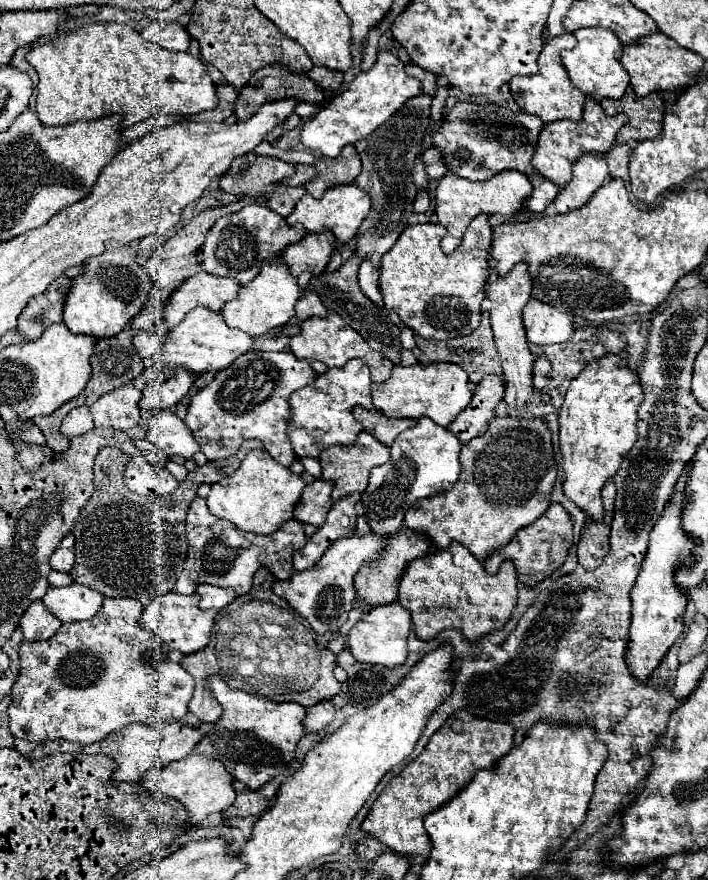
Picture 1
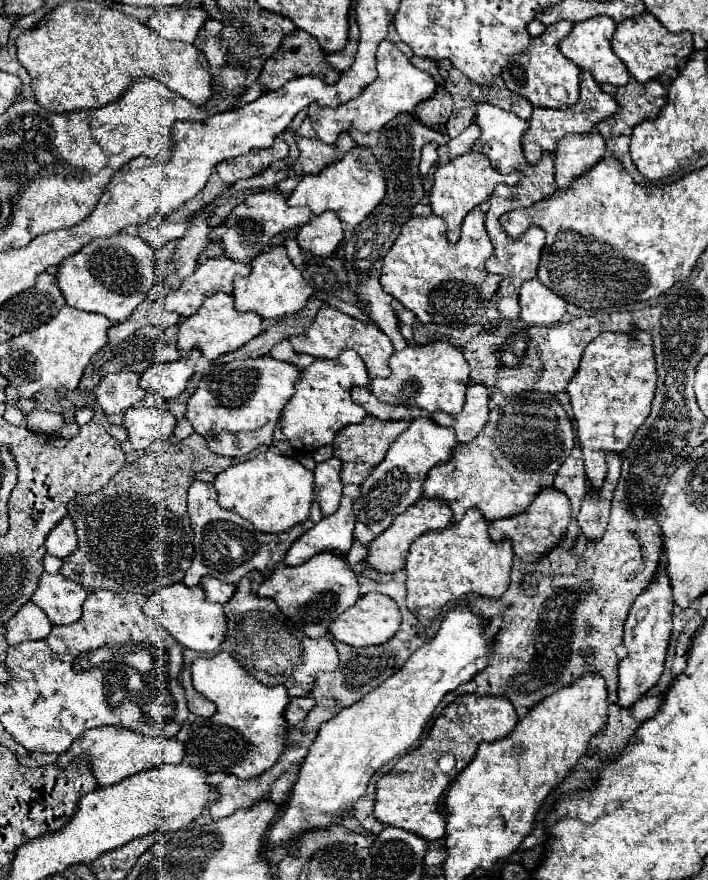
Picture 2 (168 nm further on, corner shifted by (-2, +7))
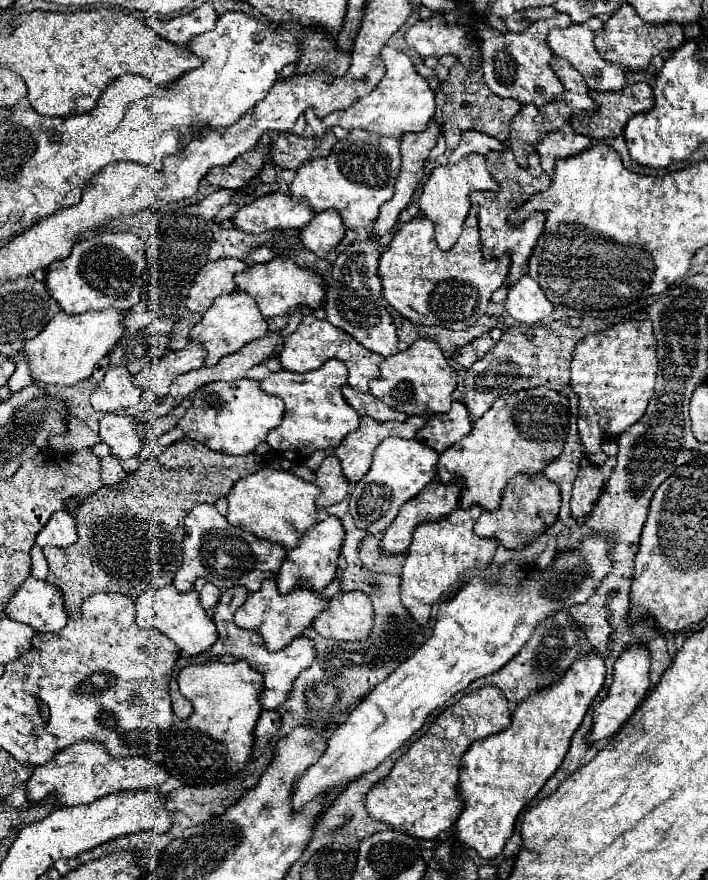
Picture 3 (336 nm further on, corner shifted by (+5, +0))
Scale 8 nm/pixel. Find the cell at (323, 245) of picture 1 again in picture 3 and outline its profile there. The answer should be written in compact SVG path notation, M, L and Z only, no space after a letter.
M335 209L317 213L313 221L309 221L305 229L301 229L303 245L317 257L325 257L331 249L335 249L341 243L343 237L345 237L345 225Z

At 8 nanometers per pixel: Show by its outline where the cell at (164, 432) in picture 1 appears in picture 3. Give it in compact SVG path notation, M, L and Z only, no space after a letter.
M107 413L99 421L99 435L111 447L115 459L129 459L143 449L143 439L137 435L137 425L131 417Z

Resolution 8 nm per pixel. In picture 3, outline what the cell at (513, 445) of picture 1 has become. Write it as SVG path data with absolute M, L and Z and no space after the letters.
M531 387L531 389L521 389L515 391L513 395L499 397L491 409L473 423L473 429L469 435L465 435L457 445L449 447L439 455L439 465L437 465L437 481L441 483L457 483L461 487L461 499L459 507L469 509L471 505L479 505L485 511L495 511L499 509L501 493L503 487L511 477L517 473L539 473L553 461L565 443L567 437L567 425L569 425L569 399L555 389L549 387Z

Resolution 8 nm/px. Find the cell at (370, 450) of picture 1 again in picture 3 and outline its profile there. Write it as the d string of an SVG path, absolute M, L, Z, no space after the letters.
M365 415L365 417L361 417L359 429L349 433L333 453L337 453L345 477L351 483L355 483L371 467L373 449L383 439L395 437L395 435L403 437L403 439L413 439L425 423L427 423L427 419L419 417L419 415L409 417L405 423L397 423L397 421L385 423L385 421L377 421L377 419Z

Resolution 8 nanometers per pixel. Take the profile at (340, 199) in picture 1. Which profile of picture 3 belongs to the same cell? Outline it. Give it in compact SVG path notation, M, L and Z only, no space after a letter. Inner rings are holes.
M353 129L337 143L339 145L331 155L305 161L297 169L291 183L291 195L295 199L309 201L315 211L337 209L347 229L369 227L377 219L379 207L393 197L393 187L401 169L401 141L395 137L381 137L377 133ZM365 143L371 143L371 147L365 147Z

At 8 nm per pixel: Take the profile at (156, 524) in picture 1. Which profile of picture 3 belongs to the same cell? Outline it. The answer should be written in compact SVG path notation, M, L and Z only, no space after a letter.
M189 437L181 439L157 457L149 457L147 461L143 461L139 471L131 473L123 483L105 485L97 489L93 497L83 501L83 505L73 513L77 519L77 529L79 529L77 545L71 545L65 549L55 549L55 547L43 549L43 555L49 563L47 581L61 589L65 607L73 617L77 615L77 607L97 591L113 591L113 593L117 591L117 593L129 595L131 599L137 599L147 587L173 583L175 571L179 569L181 555L183 555L181 541L185 531L183 529L185 513L189 513L193 505L199 505L199 503L213 505L219 497L227 497L229 489L241 477L249 477L257 473L257 469L263 469L265 465L267 465L265 457L257 453L249 453L243 457L211 453L209 447Z

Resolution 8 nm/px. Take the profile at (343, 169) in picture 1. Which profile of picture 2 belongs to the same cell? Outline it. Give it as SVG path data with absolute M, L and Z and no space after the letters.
M296 138L296 144L300 148L300 158L292 166L296 176L308 176L308 174L316 176L322 172L324 166L344 156L342 148L328 146L318 138Z

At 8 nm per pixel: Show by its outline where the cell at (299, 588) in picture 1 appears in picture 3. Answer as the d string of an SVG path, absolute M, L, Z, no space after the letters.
M263 581L265 585L261 585L259 591L249 593L247 601L237 609L233 623L241 629L253 629L261 635L263 645L269 651L279 651L283 649L287 643L291 643L295 637L303 635L307 627L311 627L313 619L327 607L327 601L319 597L319 593L311 591L311 589L293 589L287 595L281 595L275 581Z

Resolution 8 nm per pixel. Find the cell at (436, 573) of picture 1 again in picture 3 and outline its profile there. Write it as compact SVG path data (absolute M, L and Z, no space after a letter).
M471 505L471 509L455 509L439 521L421 523L413 533L413 543L407 551L407 559L401 573L401 603L411 611L419 625L427 625L433 603L459 579L463 571L485 571L497 549L495 539L481 539L473 533L473 525L483 509Z

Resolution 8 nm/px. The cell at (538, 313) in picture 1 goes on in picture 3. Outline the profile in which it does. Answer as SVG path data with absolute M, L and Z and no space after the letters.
M523 275L515 285L509 287L505 309L513 319L531 325L549 317L553 313L553 303L549 303L537 281Z

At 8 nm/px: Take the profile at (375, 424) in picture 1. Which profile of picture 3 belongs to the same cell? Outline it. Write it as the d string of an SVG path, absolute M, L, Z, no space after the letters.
M349 385L343 387L343 397L359 415L369 415L377 421L405 421L407 419L405 413L399 413L399 411L387 407L383 401L379 401L371 393L361 393Z

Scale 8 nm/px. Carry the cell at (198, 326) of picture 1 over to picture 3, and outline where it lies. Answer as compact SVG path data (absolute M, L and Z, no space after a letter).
M237 291L237 293L215 299L215 305L209 311L205 311L205 317L193 327L191 339L197 339L203 343L203 347L207 349L205 365L211 367L211 365L217 365L221 357L237 353L243 345L265 337L267 327L269 327L267 319L261 315L255 301L245 291Z

